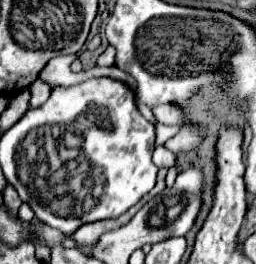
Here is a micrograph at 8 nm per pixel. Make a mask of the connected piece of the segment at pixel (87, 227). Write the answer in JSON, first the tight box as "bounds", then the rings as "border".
{"bounds":[72,206,136,248],"border":[[[132,206],[128,212],[124,212],[124,214],[118,216],[118,218],[110,218],[110,220],[100,220],[100,222],[84,224],[82,228],[78,228],[78,230],[72,234],[72,238],[74,238],[80,246],[90,248],[90,246],[96,244],[96,240],[100,238],[100,234],[104,234],[104,232],[108,232],[108,230],[120,228],[120,226],[126,224],[134,214],[136,214],[136,210],[134,210],[134,206]]]}

